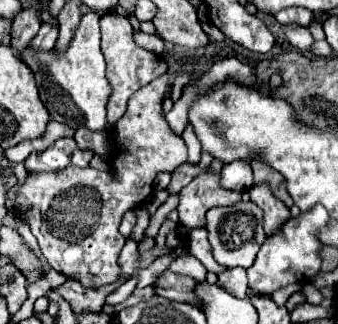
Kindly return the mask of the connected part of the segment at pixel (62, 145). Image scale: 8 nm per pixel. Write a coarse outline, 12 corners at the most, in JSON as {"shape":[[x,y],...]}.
{"shape":[[57,139],[25,159],[29,173],[90,165],[94,153],[73,139]]}

